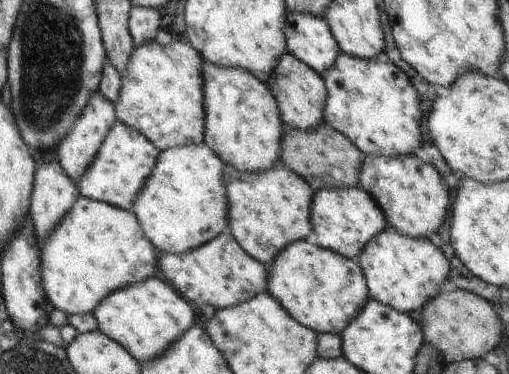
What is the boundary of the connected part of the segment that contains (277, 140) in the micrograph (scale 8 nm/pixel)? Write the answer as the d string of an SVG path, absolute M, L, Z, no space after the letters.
M203 59L205 145L225 164L241 172L265 172L281 160L283 123L277 102L263 80L243 68L217 66Z

